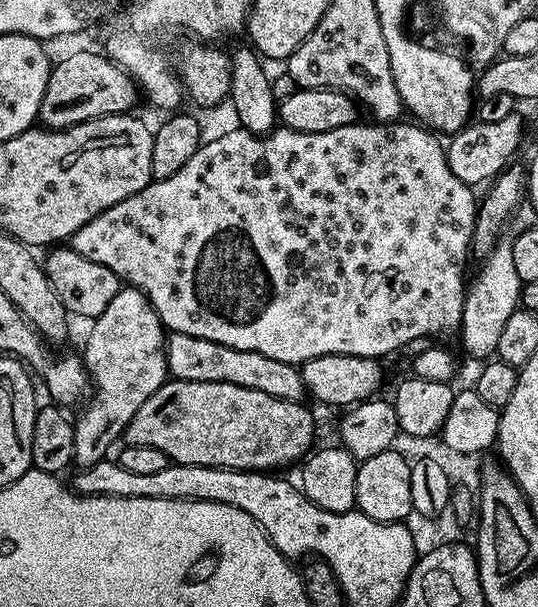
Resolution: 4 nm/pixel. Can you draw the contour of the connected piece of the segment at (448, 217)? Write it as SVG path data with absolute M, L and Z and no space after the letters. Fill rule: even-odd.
M357 121L324 133L302 133L283 125L267 135L235 129L209 143L208 140L201 142L194 157L190 157L178 173L146 184L138 193L118 201L118 205L110 205L110 209L98 213L92 221L86 221L82 229L72 234L70 246L82 253L82 257L106 265L106 269L120 276L127 286L136 287L149 296L160 322L169 332L186 333L218 345L262 353L274 357L274 361L303 365L314 357L327 355L376 359L398 350L403 343L412 343L439 331L455 332L460 325L466 294L464 270L470 260L478 195L472 192L475 190L469 184L454 175L448 164L445 144L439 143L436 140L439 138L429 128L405 121L367 122Z

